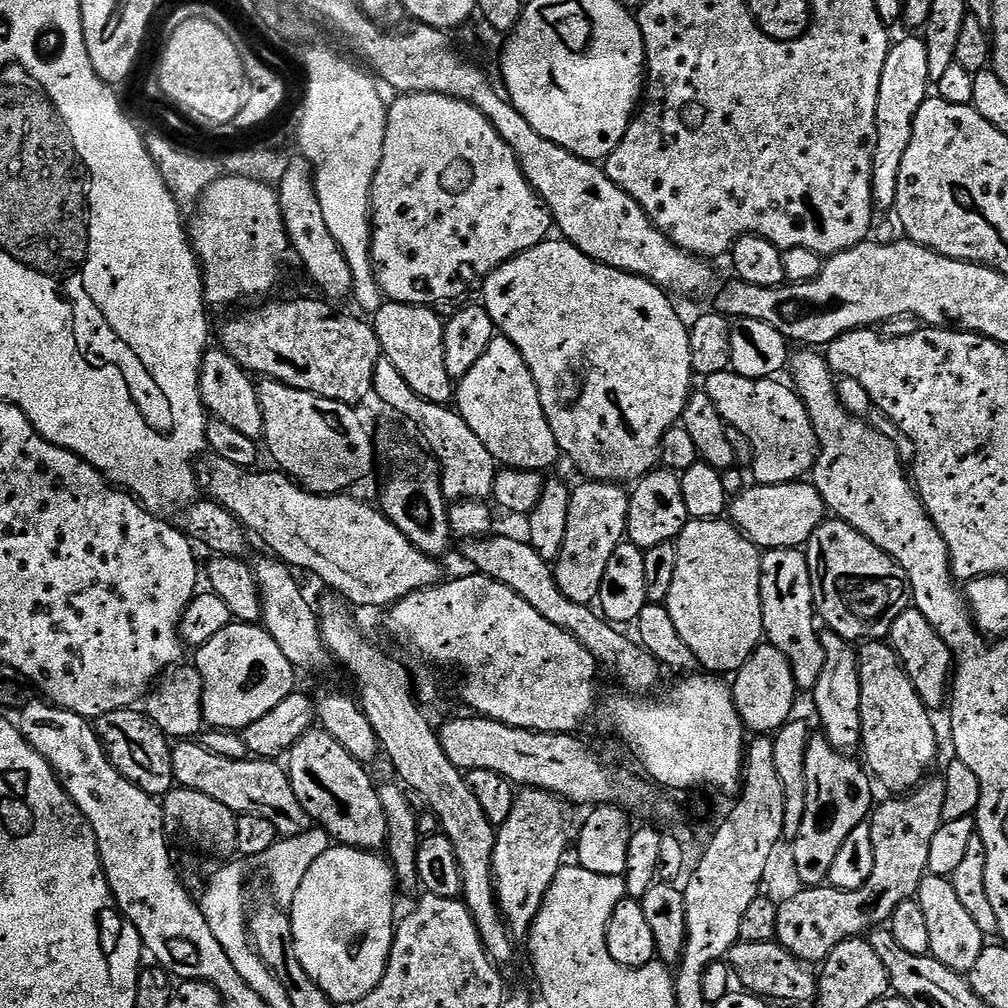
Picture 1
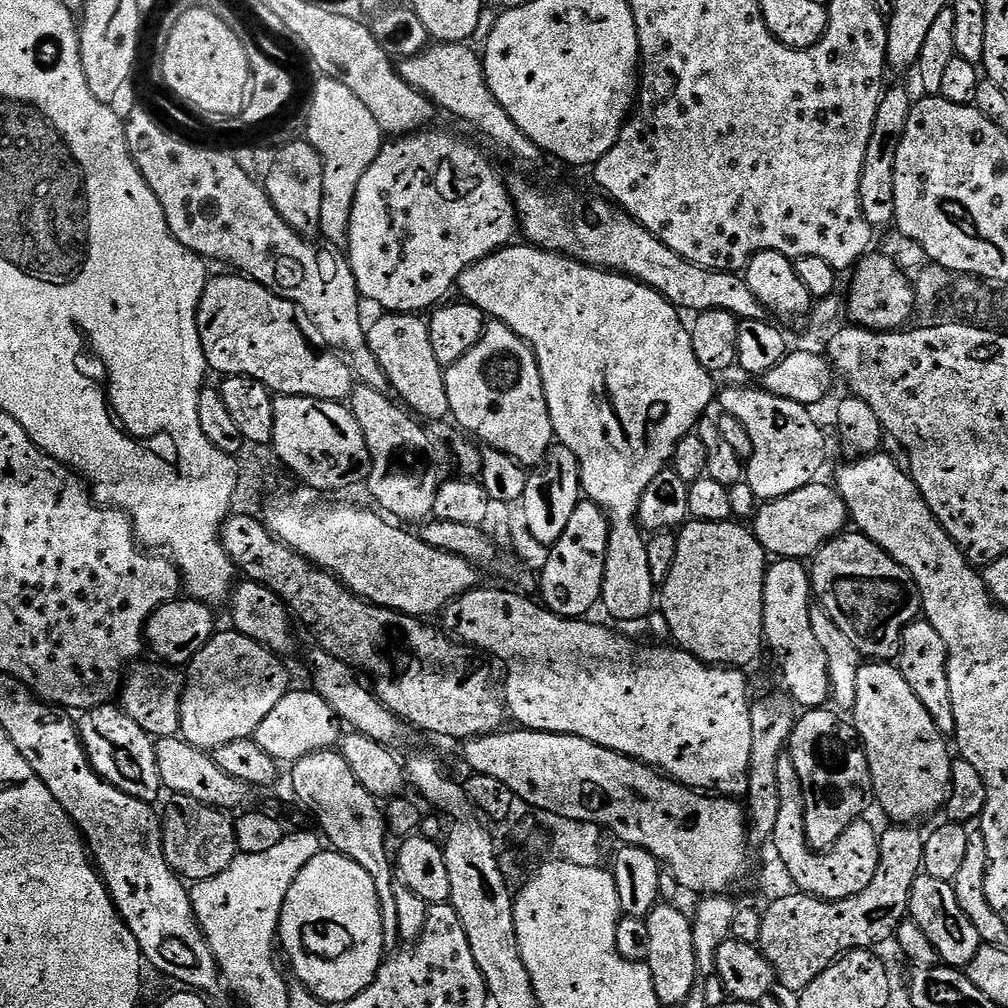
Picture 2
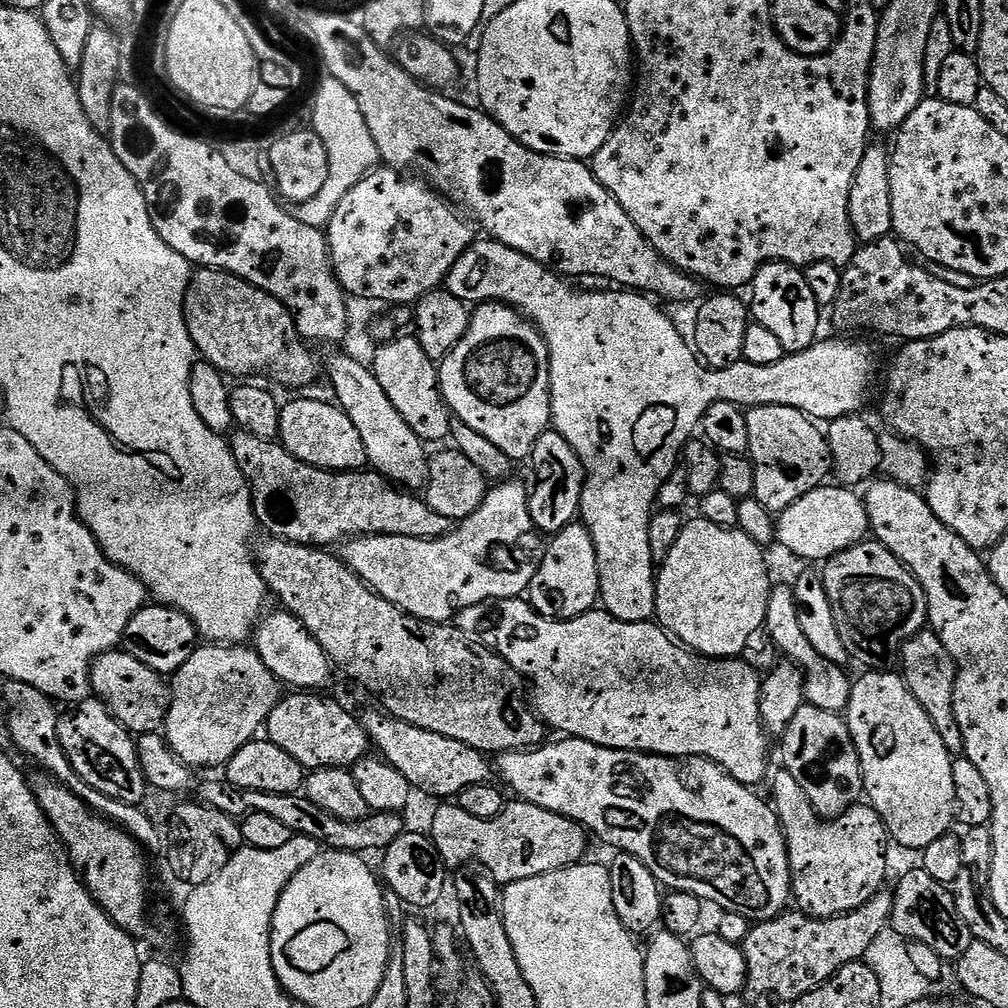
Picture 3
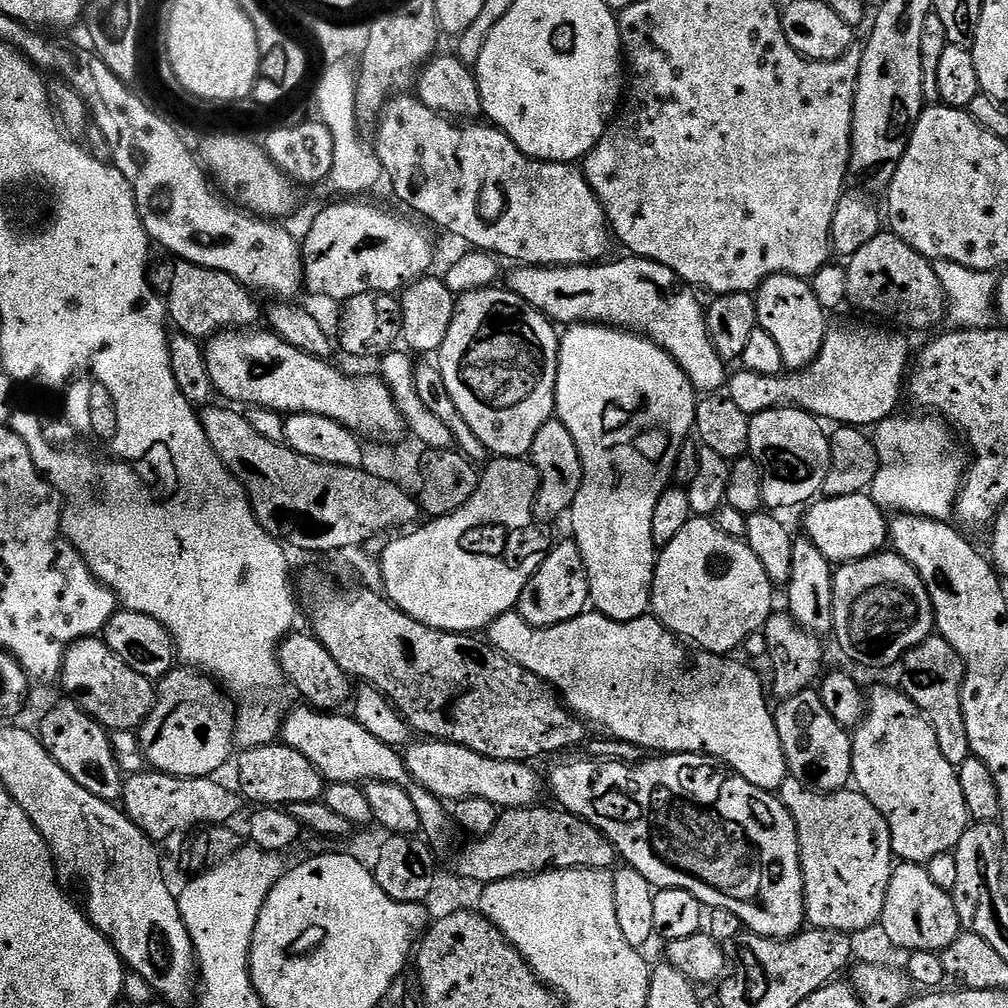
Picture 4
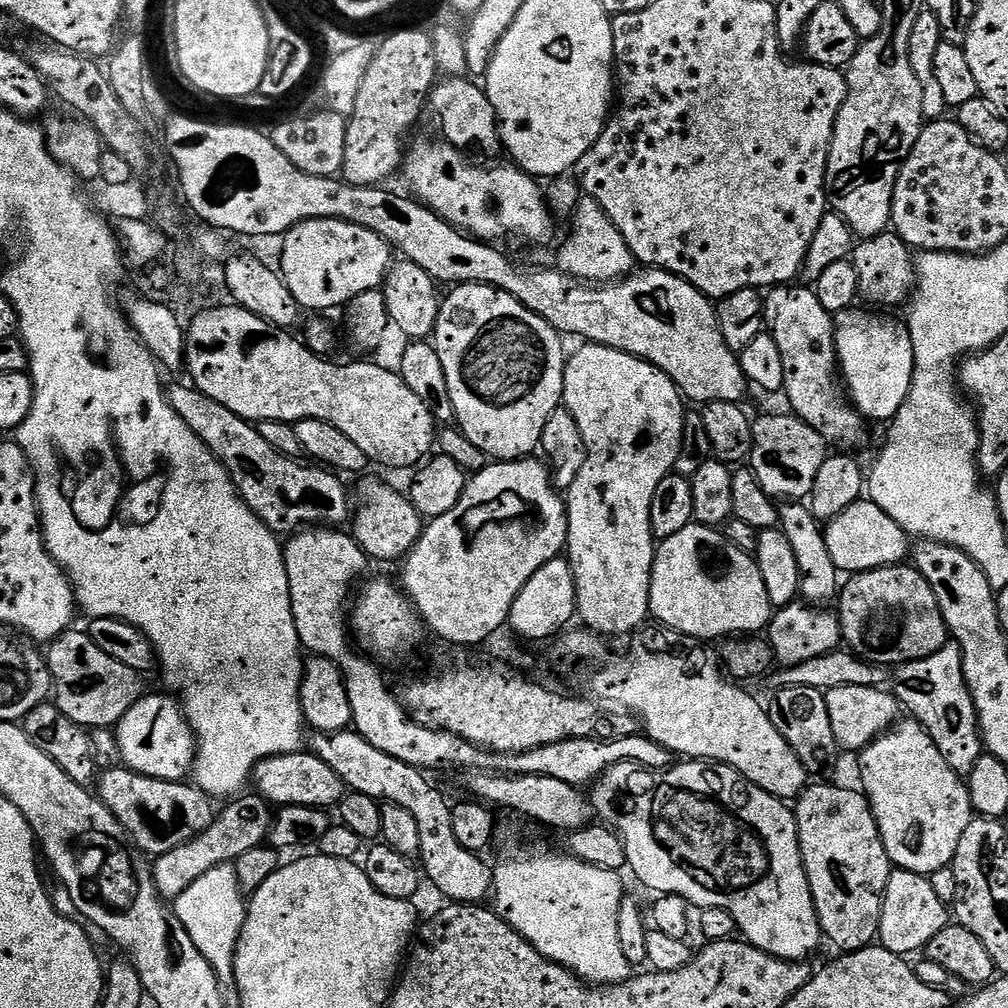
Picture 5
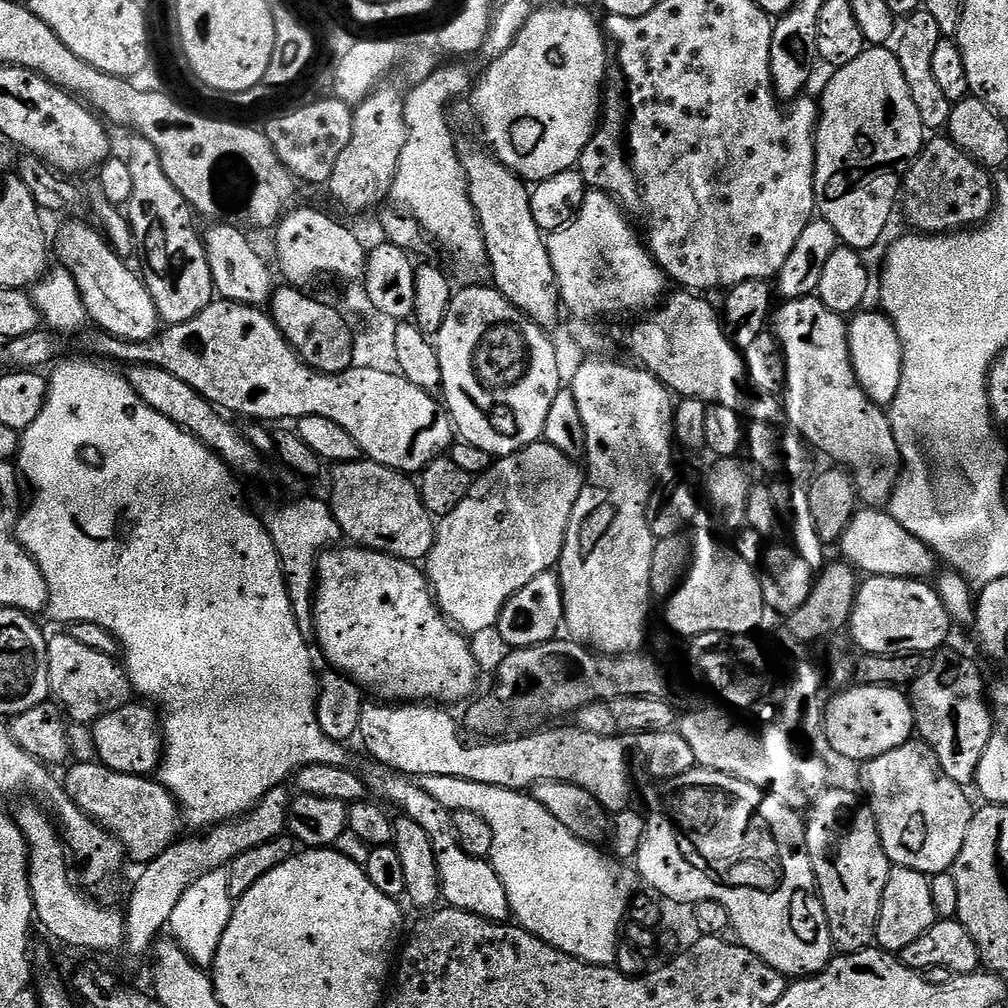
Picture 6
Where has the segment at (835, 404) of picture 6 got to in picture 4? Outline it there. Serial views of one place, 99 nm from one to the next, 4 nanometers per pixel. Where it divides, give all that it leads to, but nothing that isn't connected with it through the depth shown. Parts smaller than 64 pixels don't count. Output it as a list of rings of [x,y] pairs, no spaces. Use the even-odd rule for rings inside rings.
[[[780,272],[766,278],[754,293],[756,323],[778,346],[785,369],[799,370],[808,367],[822,350],[824,335],[830,327],[824,321],[826,309],[818,302],[811,283],[807,279]]]

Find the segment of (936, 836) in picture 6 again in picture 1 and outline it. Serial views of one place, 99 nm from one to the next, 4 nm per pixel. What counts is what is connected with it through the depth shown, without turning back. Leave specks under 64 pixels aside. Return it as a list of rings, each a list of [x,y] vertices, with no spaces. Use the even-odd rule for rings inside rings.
[[[861,643],[858,655],[862,686],[860,739],[867,771],[879,783],[881,780],[889,788],[889,793],[911,793],[929,775],[928,767],[936,760],[933,713],[922,702],[922,698],[918,698],[891,643]]]

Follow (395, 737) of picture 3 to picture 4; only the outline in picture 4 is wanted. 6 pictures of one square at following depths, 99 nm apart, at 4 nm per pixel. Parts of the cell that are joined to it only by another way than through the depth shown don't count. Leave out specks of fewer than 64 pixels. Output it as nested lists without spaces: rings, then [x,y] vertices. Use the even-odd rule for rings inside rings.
[[[420,738],[409,743],[403,749],[404,764],[408,768],[408,775],[415,783],[421,784],[430,794],[437,796],[439,800],[451,802],[462,798],[486,798],[486,802],[494,802],[494,806],[501,810],[510,808],[531,808],[541,803],[540,795],[545,795],[546,784],[535,772],[531,763],[523,760],[499,760],[498,758],[486,758],[474,750],[470,750],[461,744],[452,744],[448,740],[434,740],[431,738]]]

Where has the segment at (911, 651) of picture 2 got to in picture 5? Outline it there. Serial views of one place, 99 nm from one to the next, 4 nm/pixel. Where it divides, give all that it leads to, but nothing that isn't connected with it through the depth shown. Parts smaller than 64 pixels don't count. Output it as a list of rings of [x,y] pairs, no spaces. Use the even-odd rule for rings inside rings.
[[[949,642],[942,646],[942,650],[930,654],[926,658],[911,660],[909,664],[899,665],[891,677],[890,691],[900,701],[903,711],[928,731],[934,746],[938,746],[942,758],[946,758],[946,762],[950,762],[952,769],[961,774],[971,772],[982,754],[982,741],[976,707],[972,701],[972,695],[968,692],[968,683],[964,677],[964,655],[959,644]]]

